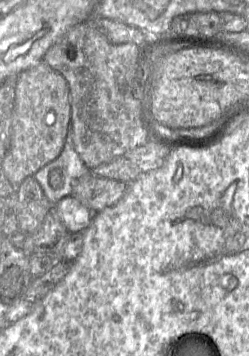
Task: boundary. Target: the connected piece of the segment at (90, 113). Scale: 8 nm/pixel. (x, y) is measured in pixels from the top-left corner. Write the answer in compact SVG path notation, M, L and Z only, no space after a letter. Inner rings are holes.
M90 17L71 28L43 57L43 61L60 73L68 84L74 148L89 169L108 163L151 139L143 118L139 91L131 85L139 50L140 46L135 43L112 43Z

